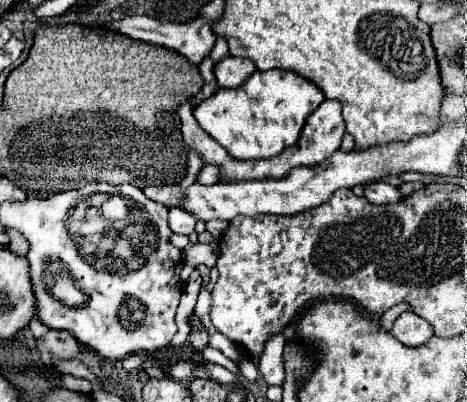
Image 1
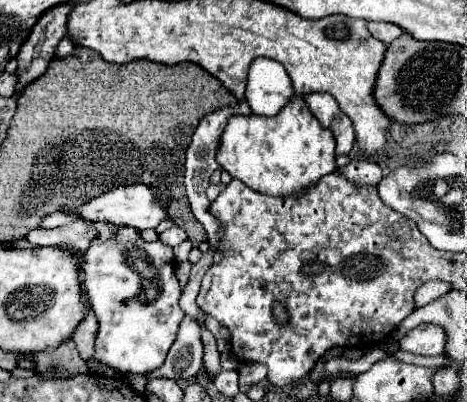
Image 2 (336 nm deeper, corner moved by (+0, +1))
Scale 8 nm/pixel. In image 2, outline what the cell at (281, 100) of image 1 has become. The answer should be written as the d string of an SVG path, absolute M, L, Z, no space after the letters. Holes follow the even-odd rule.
M296 96L282 114L274 118L258 118L252 116L234 116L224 128L222 146L218 148L218 164L236 180L244 182L256 192L268 196L302 196L310 186L314 186L322 176L336 170L336 142L330 130L322 128L318 120L306 110L306 102L302 96Z

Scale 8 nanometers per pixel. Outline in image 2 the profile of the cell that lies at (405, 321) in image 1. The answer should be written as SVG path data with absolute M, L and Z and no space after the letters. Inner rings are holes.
M420 324L410 330L400 342L400 350L422 354L422 356L438 356L446 352L446 330L438 324Z

